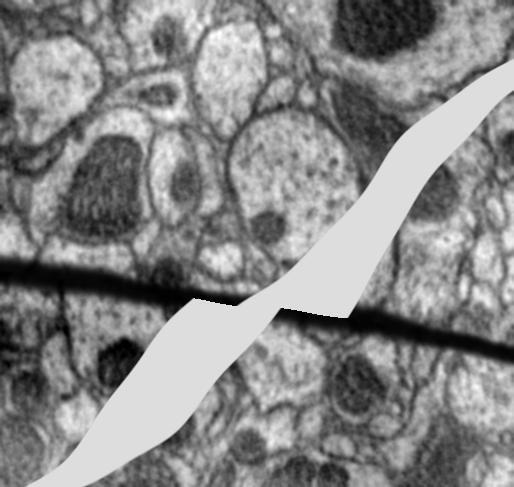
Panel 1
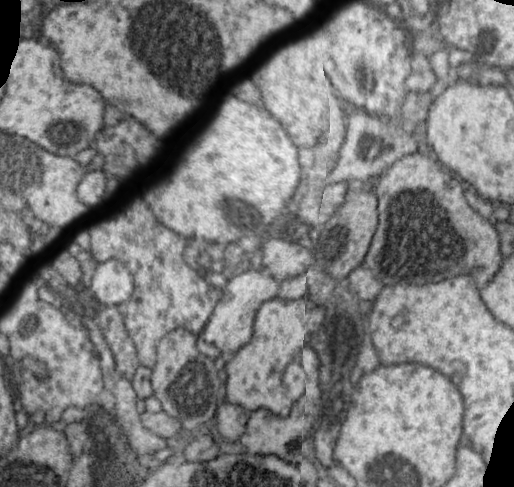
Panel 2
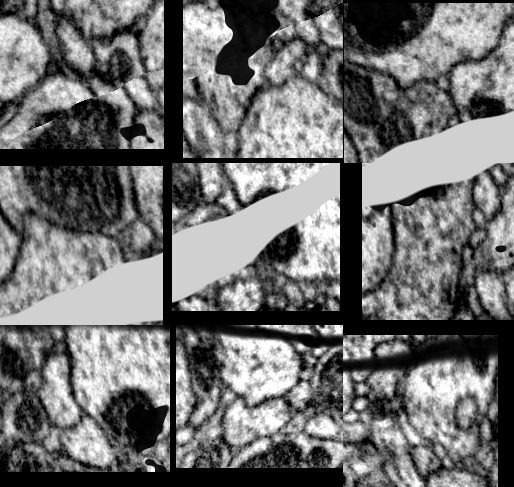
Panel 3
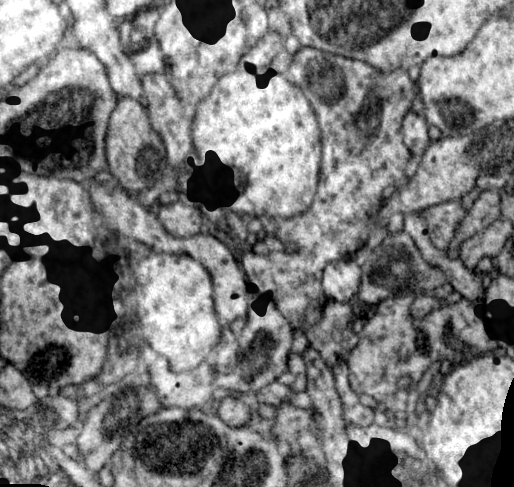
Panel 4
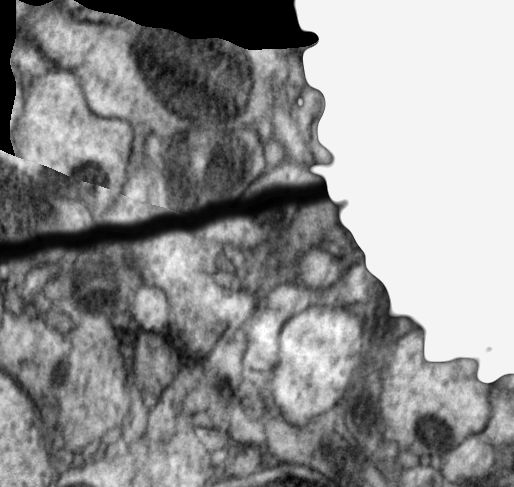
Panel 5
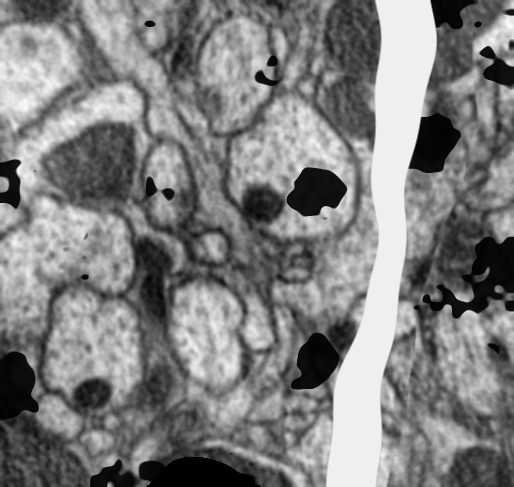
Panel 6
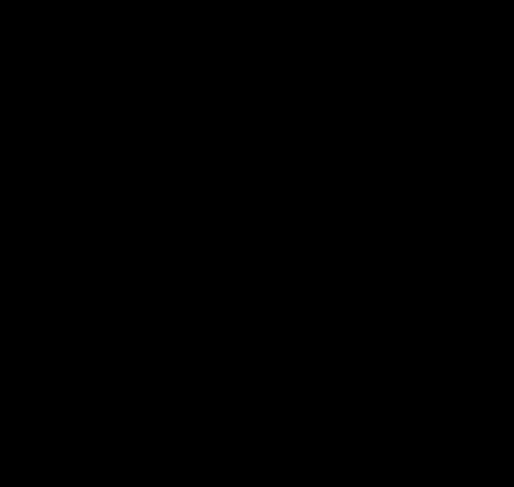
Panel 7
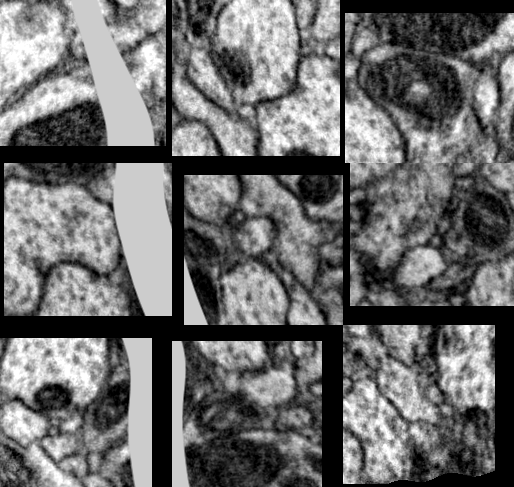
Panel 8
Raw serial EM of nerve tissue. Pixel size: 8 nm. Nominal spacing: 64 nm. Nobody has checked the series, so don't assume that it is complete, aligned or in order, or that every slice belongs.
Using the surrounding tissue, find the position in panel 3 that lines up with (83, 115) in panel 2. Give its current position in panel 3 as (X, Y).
(470, 90)

